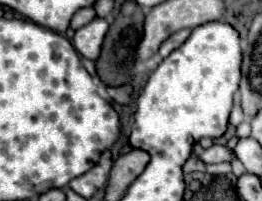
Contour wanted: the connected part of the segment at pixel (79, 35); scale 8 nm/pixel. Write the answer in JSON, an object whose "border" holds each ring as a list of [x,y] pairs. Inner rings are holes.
{"border":[[[95,18],[93,22],[89,22],[87,26],[79,28],[73,36],[73,46],[75,50],[89,58],[89,60],[95,60],[99,56],[99,50],[101,50],[101,44],[103,44],[103,38],[109,30],[109,22],[105,18]]]}

